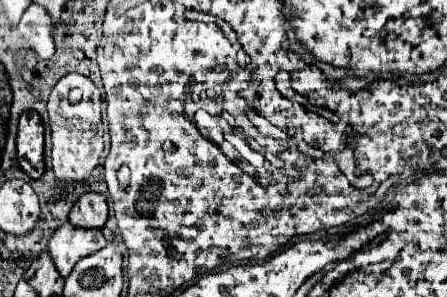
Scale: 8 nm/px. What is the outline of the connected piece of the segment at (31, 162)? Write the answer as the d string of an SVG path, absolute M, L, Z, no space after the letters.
M26 111L20 115L16 147L20 169L28 177L38 179L44 173L44 127L36 111Z

